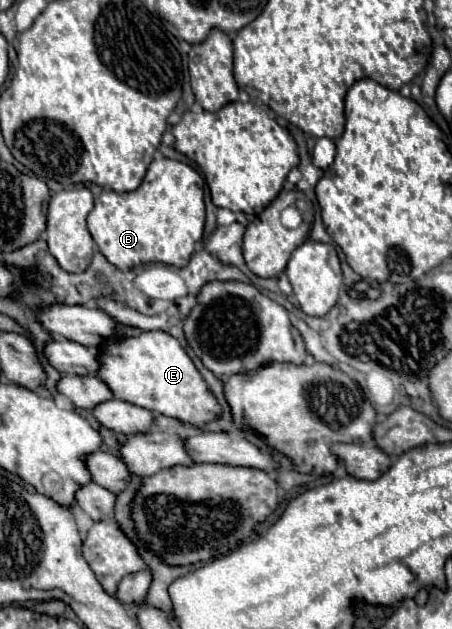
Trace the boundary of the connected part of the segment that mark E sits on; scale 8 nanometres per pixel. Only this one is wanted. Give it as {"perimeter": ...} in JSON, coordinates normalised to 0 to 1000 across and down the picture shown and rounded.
{"perimeter":[[[319,528],[310,534],[279,534],[270,541],[248,537],[239,560],[221,563],[221,576],[226,582],[217,588],[217,601],[239,610],[261,636],[381,661],[438,684],[447,684],[491,652],[425,569],[412,563],[398,544],[367,528]]]}

